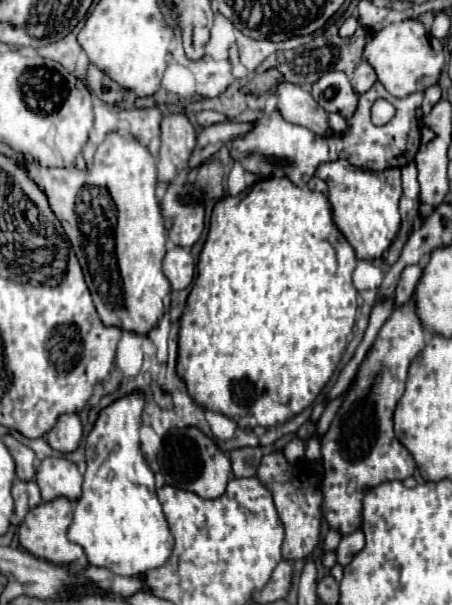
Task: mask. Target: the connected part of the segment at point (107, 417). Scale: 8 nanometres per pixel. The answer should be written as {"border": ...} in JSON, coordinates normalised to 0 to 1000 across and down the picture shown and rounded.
{"border":[[[299,650],[254,663],[250,669],[223,679],[206,712],[192,722],[192,739],[188,739],[192,779],[184,795],[184,818],[166,831],[166,855],[148,878],[153,894],[184,904],[201,934],[232,937],[277,954],[312,954],[330,940],[361,937],[383,911],[383,888],[374,884],[369,861],[343,815],[343,788],[308,742],[308,706],[312,706],[316,669],[321,669],[316,653]]]}

